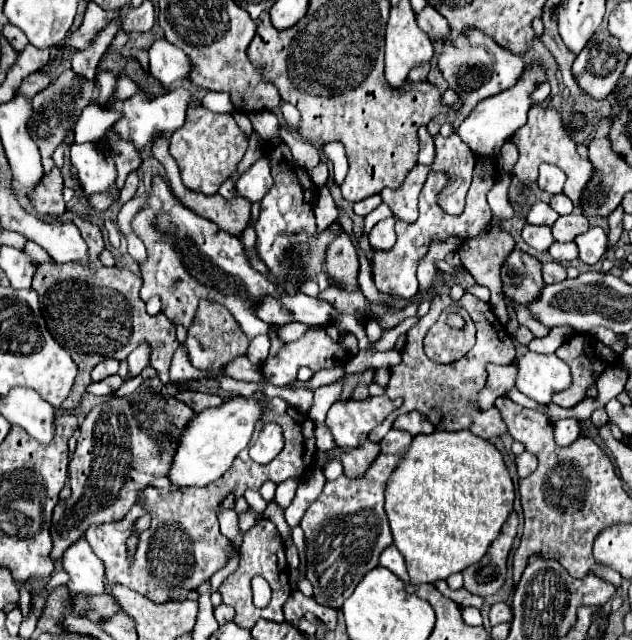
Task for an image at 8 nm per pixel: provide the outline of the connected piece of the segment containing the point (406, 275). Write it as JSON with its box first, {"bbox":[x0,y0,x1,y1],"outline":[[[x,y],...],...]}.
{"bbox":[371,161,497,301],"outline":[[[479,161],[475,165],[475,177],[469,187],[465,211],[461,215],[447,215],[439,207],[437,201],[439,201],[439,193],[449,183],[449,175],[445,171],[429,171],[427,181],[425,181],[425,191],[419,197],[419,219],[415,223],[405,223],[405,221],[397,223],[397,243],[393,249],[389,249],[389,251],[371,249],[371,253],[373,253],[373,281],[377,285],[377,289],[393,299],[403,299],[403,301],[413,299],[417,293],[417,265],[427,255],[433,241],[445,241],[445,239],[455,237],[461,243],[465,243],[467,239],[473,239],[487,229],[487,225],[491,221],[487,193],[491,191],[495,181],[497,181],[497,165],[495,163],[483,165]]]}

